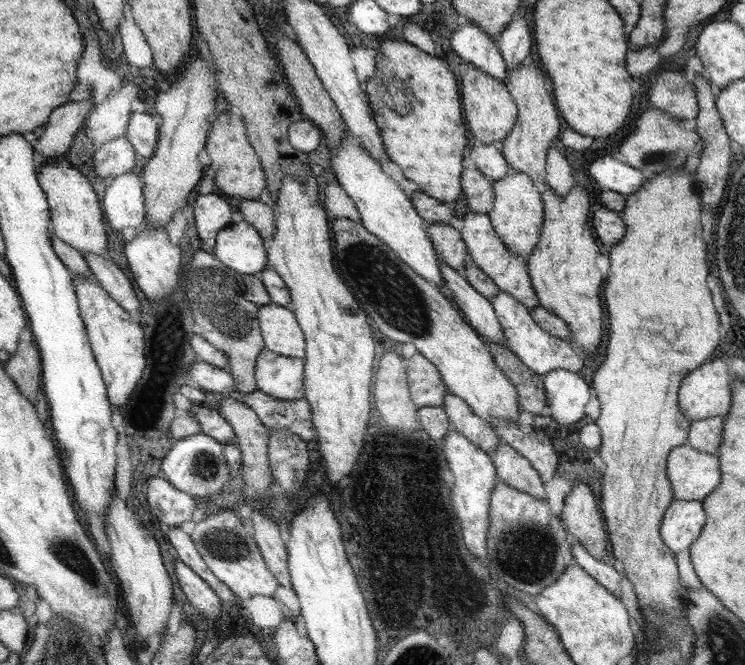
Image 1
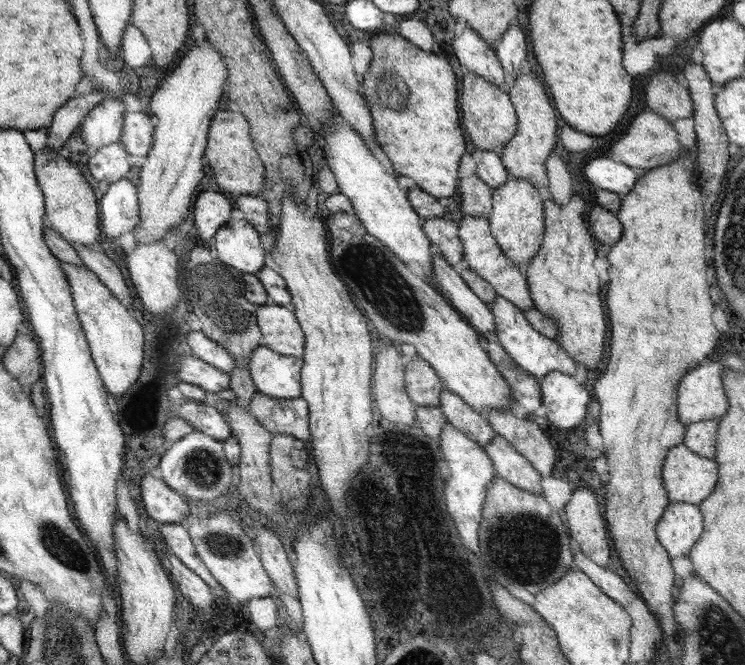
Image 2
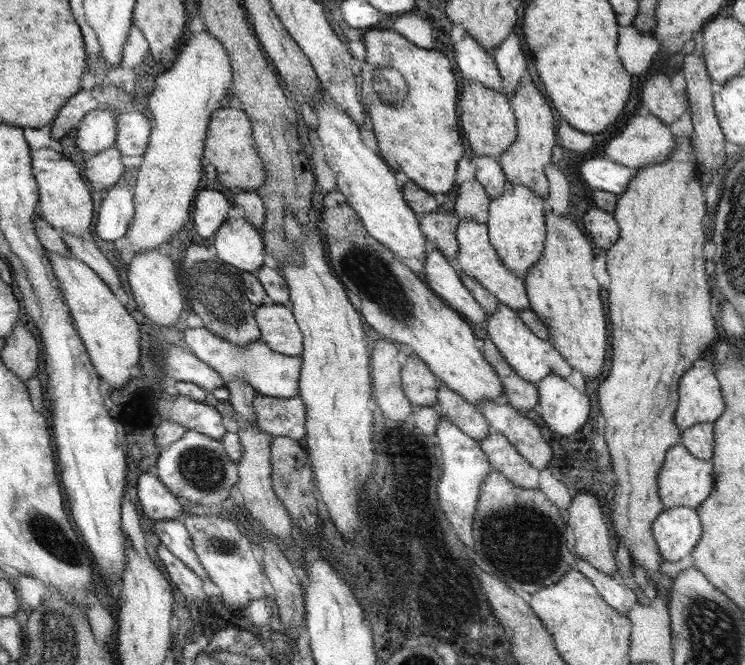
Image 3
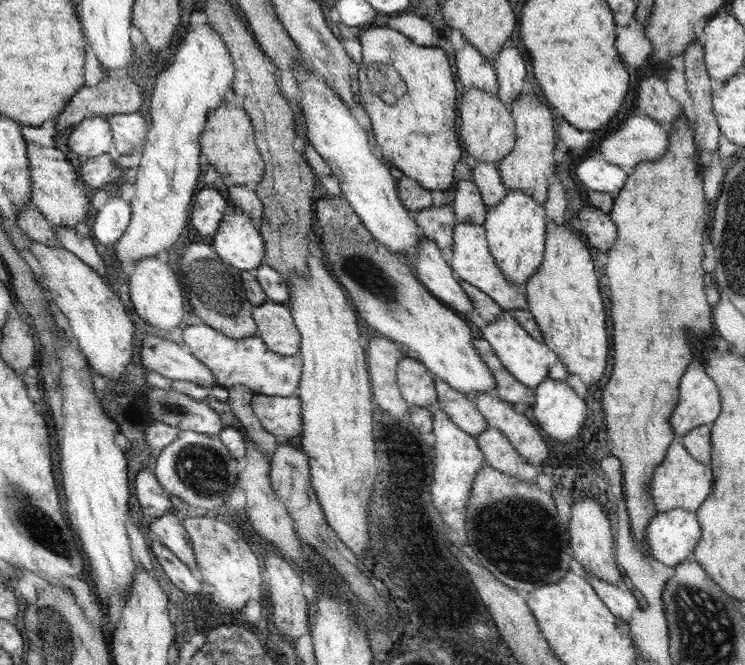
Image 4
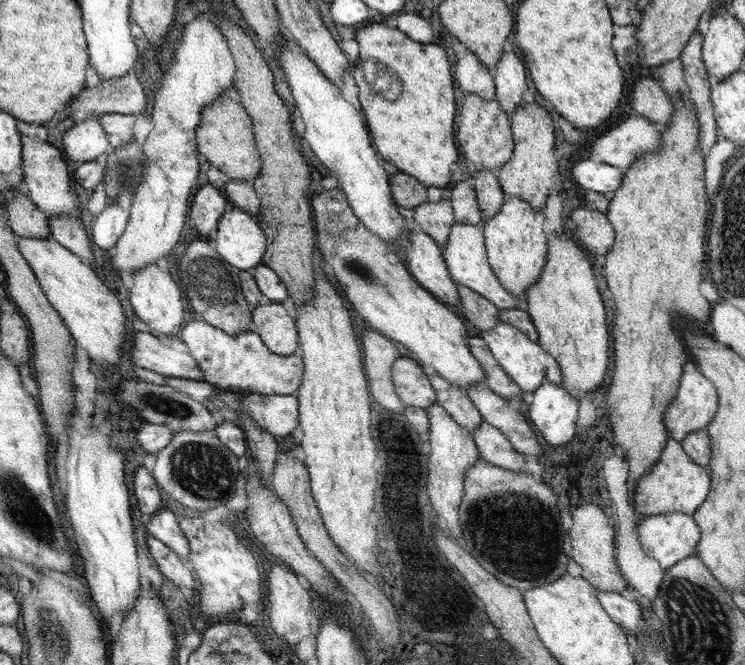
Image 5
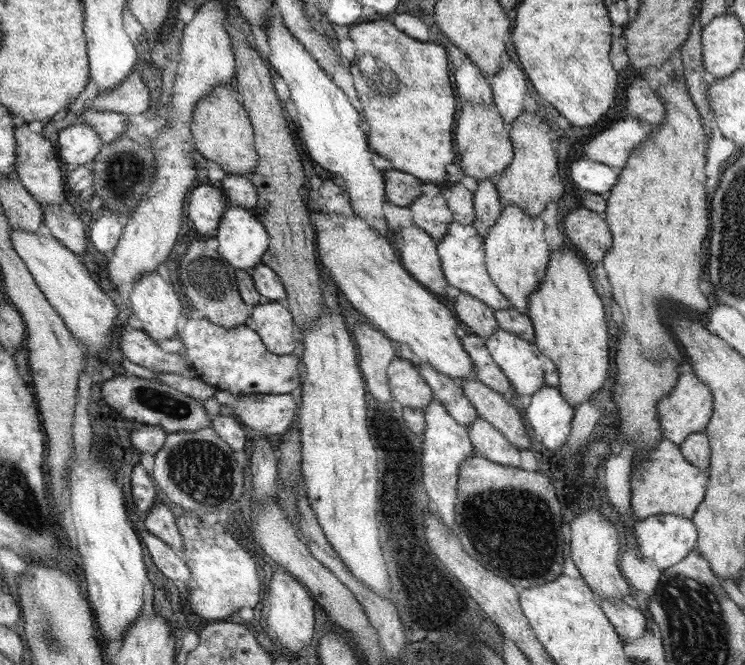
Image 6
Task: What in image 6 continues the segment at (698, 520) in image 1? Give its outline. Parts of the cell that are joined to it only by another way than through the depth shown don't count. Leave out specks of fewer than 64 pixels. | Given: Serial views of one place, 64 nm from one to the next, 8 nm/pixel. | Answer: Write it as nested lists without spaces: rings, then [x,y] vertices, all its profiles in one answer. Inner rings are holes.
[[[663,514],[644,520],[638,519],[633,525],[633,533],[641,555],[653,560],[662,571],[678,565],[680,561],[696,550],[699,538],[698,527],[692,522],[692,519],[676,514]]]

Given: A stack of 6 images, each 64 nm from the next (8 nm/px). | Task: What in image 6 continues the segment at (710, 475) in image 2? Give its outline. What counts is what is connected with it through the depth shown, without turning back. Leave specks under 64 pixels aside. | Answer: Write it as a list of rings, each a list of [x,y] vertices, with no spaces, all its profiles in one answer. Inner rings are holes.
[[[663,438],[652,448],[647,459],[636,463],[631,469],[631,513],[642,520],[663,514],[691,519],[706,496],[709,474],[710,469],[702,470],[688,462],[679,445]]]

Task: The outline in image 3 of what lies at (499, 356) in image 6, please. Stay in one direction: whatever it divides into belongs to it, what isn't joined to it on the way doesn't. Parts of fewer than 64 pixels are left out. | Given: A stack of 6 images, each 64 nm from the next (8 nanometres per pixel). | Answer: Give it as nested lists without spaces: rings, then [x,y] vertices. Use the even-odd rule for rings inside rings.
[[[498,303],[498,308],[491,314],[486,325],[488,339],[490,339],[505,356],[507,363],[516,371],[520,378],[528,382],[542,381],[549,374],[558,374],[560,378],[568,378],[572,374],[573,366],[560,354],[553,343],[542,339],[527,326],[516,309]]]

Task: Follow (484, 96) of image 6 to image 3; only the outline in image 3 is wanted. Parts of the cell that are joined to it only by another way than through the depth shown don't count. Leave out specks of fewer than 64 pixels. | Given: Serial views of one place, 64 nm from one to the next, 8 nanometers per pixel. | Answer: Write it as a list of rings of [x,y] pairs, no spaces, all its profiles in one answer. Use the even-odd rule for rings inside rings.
[[[469,33],[453,47],[456,66],[460,68],[462,78],[482,82],[484,86],[501,92],[503,77],[493,52],[484,50]]]

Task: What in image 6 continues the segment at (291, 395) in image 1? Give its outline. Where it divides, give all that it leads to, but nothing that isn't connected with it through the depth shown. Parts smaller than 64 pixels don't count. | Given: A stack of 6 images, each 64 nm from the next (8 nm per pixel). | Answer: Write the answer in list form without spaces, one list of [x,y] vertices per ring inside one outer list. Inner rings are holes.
[[[193,315],[184,320],[179,336],[186,346],[183,352],[190,359],[198,378],[217,390],[226,390],[234,395],[291,395],[294,389],[301,386],[300,355],[270,352],[259,334],[247,324],[228,328],[217,325],[208,317]]]

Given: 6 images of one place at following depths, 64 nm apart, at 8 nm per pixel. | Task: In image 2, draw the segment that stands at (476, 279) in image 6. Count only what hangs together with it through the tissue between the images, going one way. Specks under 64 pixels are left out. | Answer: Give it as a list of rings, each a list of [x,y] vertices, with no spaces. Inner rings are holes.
[[[462,215],[460,218],[459,238],[463,243],[465,258],[463,266],[476,271],[476,274],[483,278],[494,288],[497,296],[508,299],[514,306],[524,310],[531,309],[534,306],[534,299],[527,282],[525,271],[516,267],[516,263],[504,255],[502,247],[496,242],[495,235],[490,231],[489,218],[474,218],[473,216]]]

